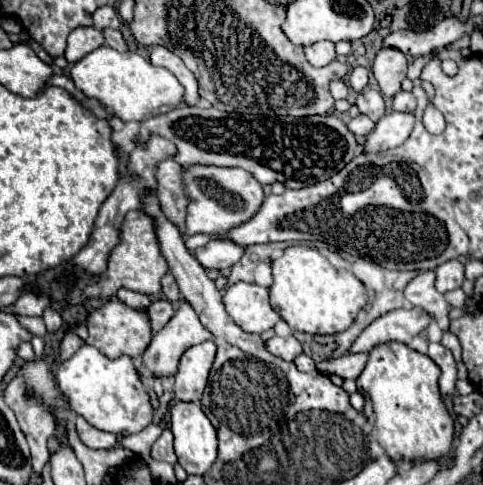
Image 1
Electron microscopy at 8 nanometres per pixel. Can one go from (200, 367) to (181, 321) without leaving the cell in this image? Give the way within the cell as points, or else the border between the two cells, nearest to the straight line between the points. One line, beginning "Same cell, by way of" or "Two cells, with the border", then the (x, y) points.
Two cells, with the border (172, 380), (177, 374), (179, 361), (184, 352), (196, 344), (212, 339)

